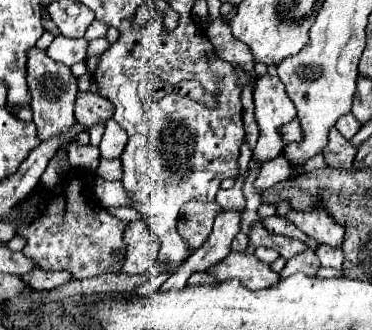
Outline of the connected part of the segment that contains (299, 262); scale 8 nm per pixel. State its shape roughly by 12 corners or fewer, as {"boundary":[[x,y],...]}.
{"boundary":[[305,252],[289,258],[281,270],[281,278],[295,272],[315,276],[319,270],[317,254]]}

